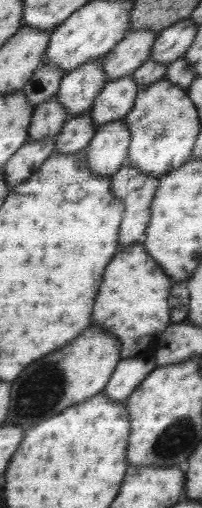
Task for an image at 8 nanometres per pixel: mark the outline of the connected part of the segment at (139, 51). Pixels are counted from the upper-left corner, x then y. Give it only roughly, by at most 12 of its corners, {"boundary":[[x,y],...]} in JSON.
{"boundary":[[128,32],[102,61],[107,81],[135,73],[157,34]]}

